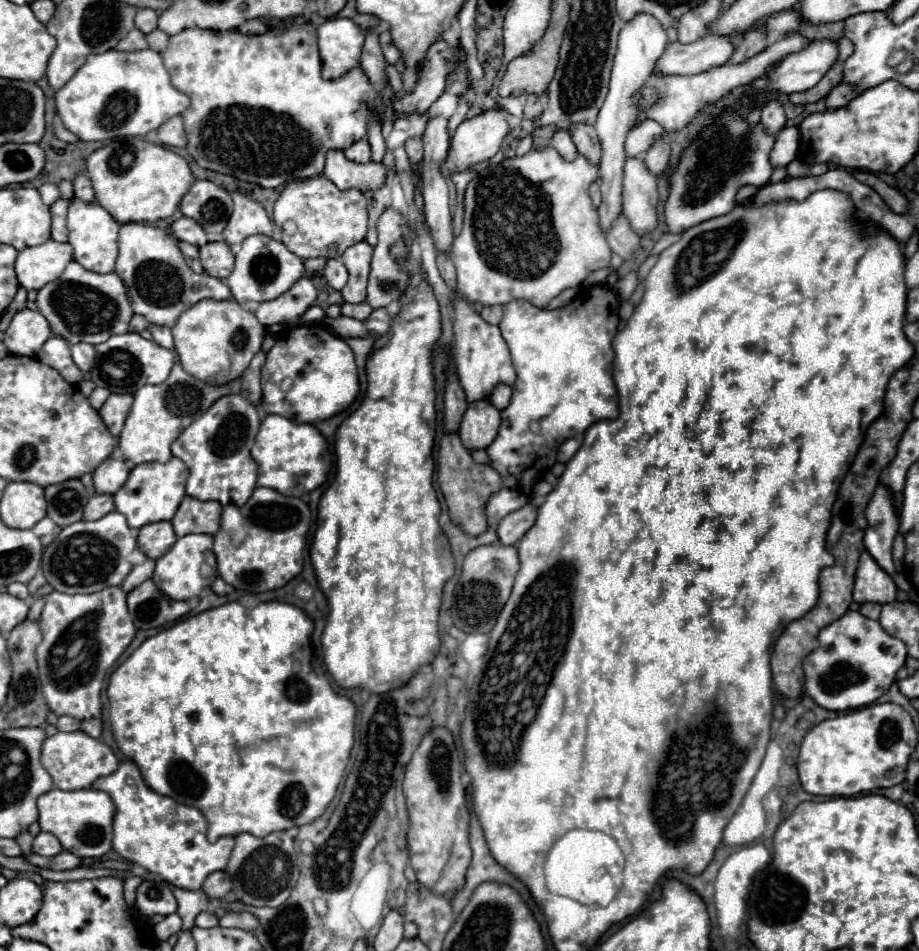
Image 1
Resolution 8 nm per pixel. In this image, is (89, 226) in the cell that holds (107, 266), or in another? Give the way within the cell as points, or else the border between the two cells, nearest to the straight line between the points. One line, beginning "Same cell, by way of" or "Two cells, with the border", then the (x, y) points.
Same cell, by way of (111, 253)

